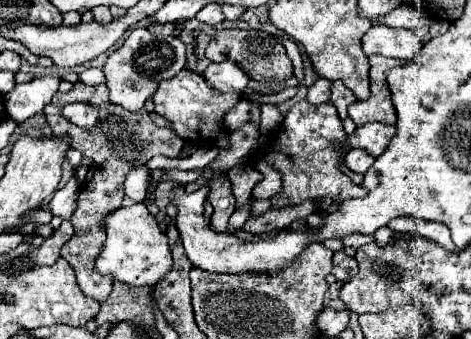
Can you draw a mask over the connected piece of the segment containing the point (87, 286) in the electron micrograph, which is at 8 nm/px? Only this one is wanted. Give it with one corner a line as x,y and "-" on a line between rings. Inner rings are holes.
75,82
67,94
57,92
53,96
51,104
45,108
45,118
47,118
47,124
51,126
53,134
57,134
57,136
69,134
71,146
75,150
83,152
83,156
95,164
95,176
87,184
83,184
79,190
77,210
71,216
71,224
73,224
75,232
61,248
61,256
65,256
67,262
73,266
81,292
85,296
91,296
97,302
103,302
103,300
107,300
107,296
111,292
113,280
97,274
93,268
95,258
97,258
95,254
101,250
101,244
105,240
105,232
101,230
101,220
109,212
113,212
121,206
123,180
129,170
145,164
149,158
153,158
157,154
163,154
167,158
177,158
183,148
183,140
171,128
161,128
161,126
153,124
145,108
141,108
139,112
127,112
125,108
119,108
119,104
111,104
103,96
103,84
89,86
83,82
-
69,102
85,102
85,104
91,104
93,108
99,108
99,116
103,116
103,120
99,120
99,128
95,128
95,132
87,132
85,128
79,130
67,118
59,116
59,108
65,108

